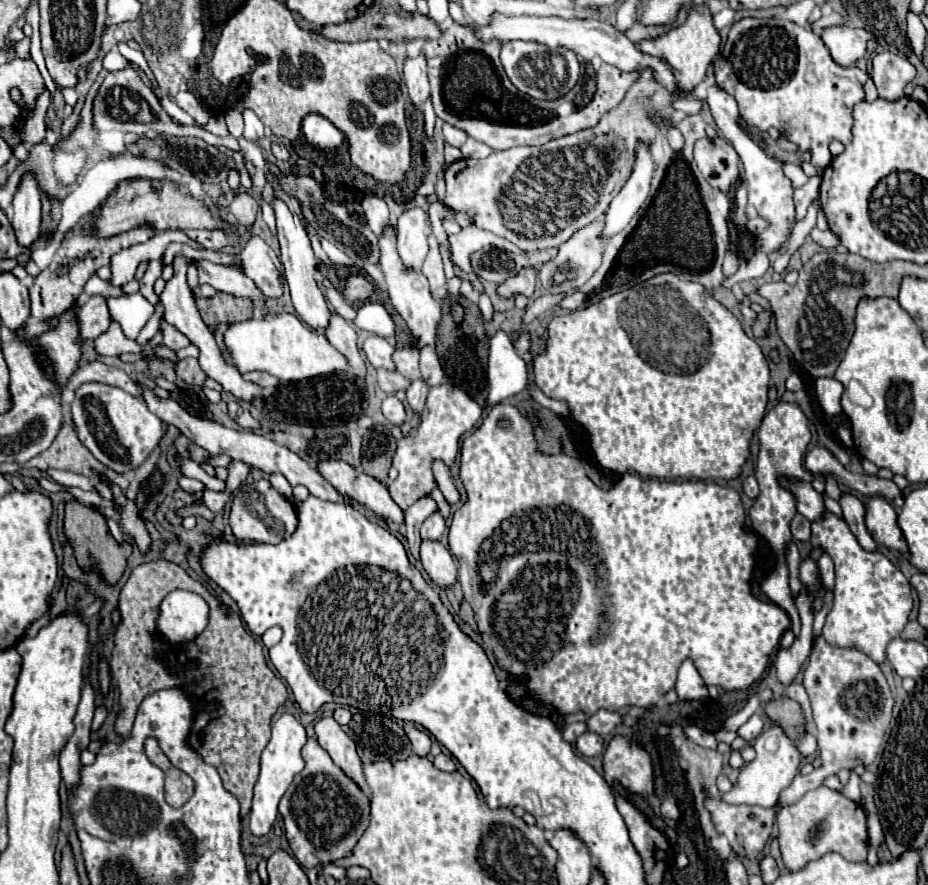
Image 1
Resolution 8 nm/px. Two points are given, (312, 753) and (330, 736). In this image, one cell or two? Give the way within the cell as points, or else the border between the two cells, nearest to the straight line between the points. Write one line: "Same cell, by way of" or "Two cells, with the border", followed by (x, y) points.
Two cells, with the border (316, 736), (319, 745), (329, 753), (335, 765), (338, 765), (361, 789), (367, 790)

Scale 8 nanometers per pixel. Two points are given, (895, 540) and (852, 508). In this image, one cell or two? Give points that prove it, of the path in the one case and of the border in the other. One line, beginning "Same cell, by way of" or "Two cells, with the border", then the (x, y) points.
Two cells, with the border (865, 502), (865, 523), (867, 529), (869, 530), (869, 533), (871, 534), (871, 537), (873, 537), (875, 543), (878, 544), (878, 546)

